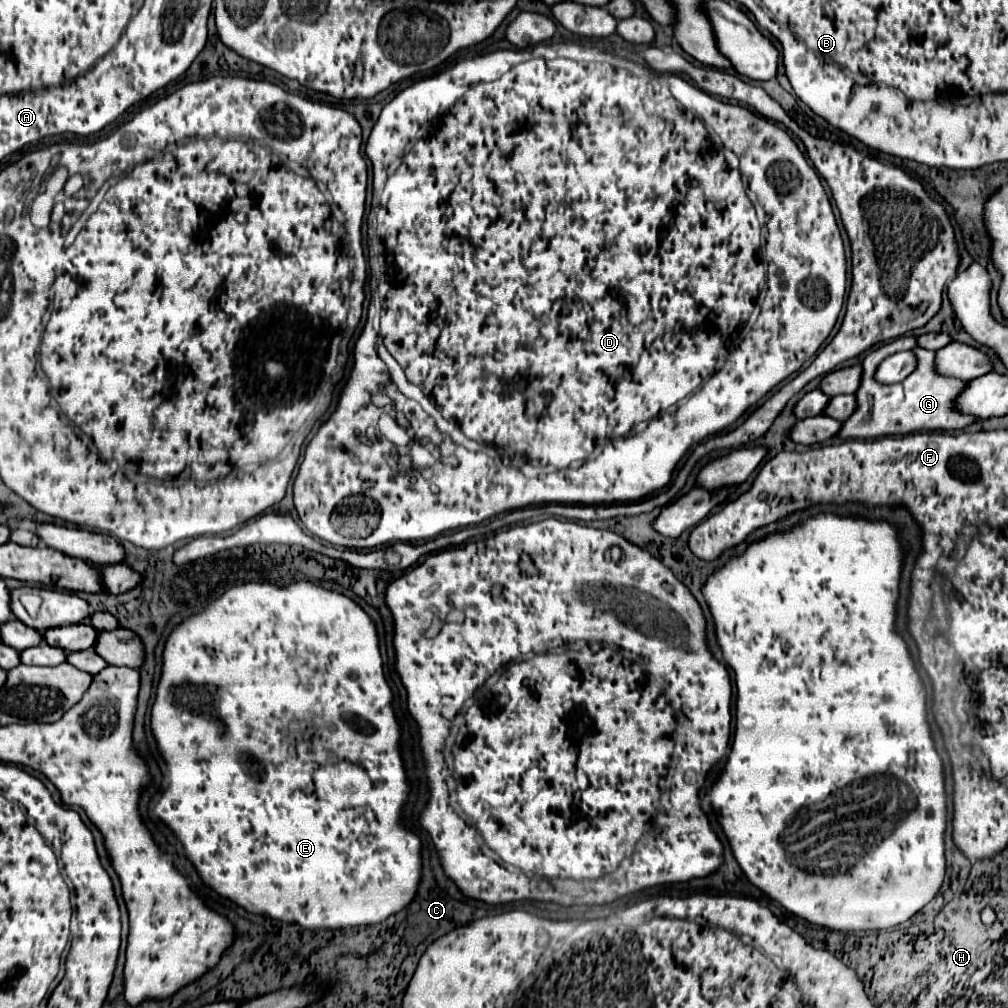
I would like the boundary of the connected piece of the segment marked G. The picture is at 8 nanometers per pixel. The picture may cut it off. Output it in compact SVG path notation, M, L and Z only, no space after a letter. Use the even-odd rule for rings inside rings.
M906 335L898 337L894 341L884 343L880 349L868 353L862 361L864 375L862 385L856 393L858 407L852 413L850 419L844 421L842 431L838 433L838 439L878 439L878 437L894 437L894 435L910 435L916 431L962 431L982 419L972 419L972 415L960 415L956 411L956 395L968 387L968 381L952 379L946 375L940 375L936 371L936 353L928 349L914 349L916 337ZM914 349L918 357L918 367L912 375L908 375L902 383L896 385L882 385L874 379L874 373L878 365L892 353Z

